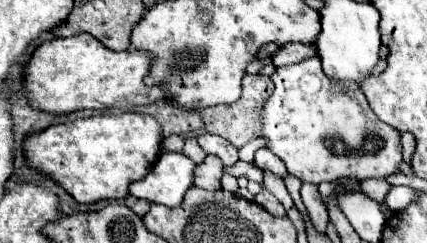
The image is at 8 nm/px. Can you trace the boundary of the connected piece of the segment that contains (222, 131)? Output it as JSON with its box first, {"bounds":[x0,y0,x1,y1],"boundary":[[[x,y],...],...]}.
{"bounds":[199,74,273,148],"boundary":[[[245,74],[243,76],[243,94],[241,94],[241,98],[237,102],[233,102],[233,104],[217,104],[217,106],[209,106],[209,108],[199,110],[203,126],[207,128],[209,134],[217,134],[217,136],[229,140],[235,148],[241,148],[245,142],[259,136],[263,102],[271,96],[271,92],[273,92],[273,82],[271,82],[269,76]]]}

